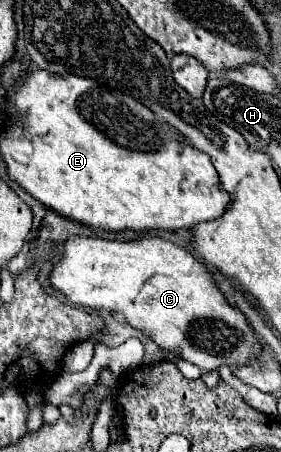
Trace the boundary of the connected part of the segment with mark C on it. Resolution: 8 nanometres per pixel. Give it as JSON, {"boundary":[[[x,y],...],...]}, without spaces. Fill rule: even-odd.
{"boundary":[[[69,236],[69,240],[63,244],[59,260],[53,264],[49,284],[67,296],[67,300],[75,306],[111,312],[115,318],[151,338],[159,348],[179,354],[183,360],[199,366],[203,372],[217,370],[221,364],[237,366],[241,362],[249,362],[261,350],[259,340],[251,332],[245,316],[237,308],[229,306],[225,296],[213,284],[207,268],[191,252],[157,236],[137,240]]]}

